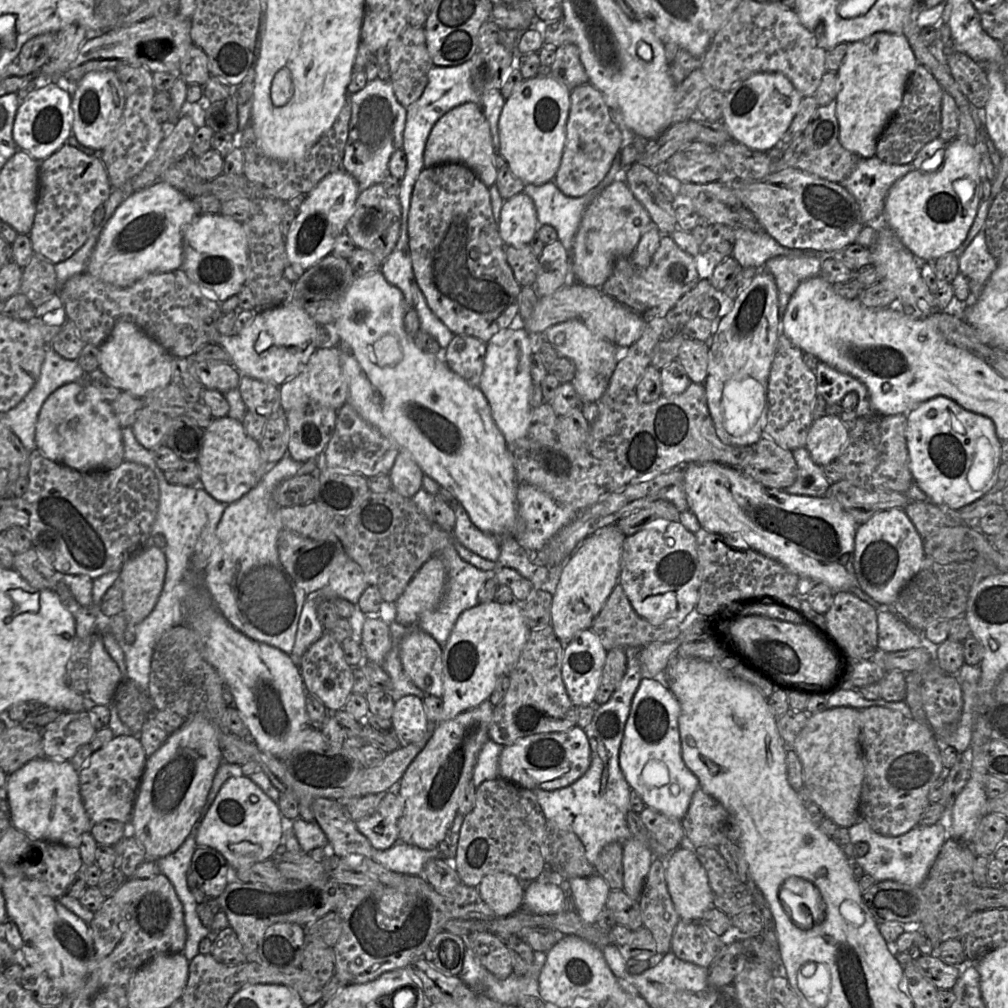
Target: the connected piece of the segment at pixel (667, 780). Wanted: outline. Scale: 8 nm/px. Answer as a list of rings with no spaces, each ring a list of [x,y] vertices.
[[[643,678],[633,697],[620,748],[620,767],[632,791],[636,791],[646,806],[669,816],[682,819],[686,814],[699,780],[686,766],[681,754],[679,716],[681,707],[661,679]]]

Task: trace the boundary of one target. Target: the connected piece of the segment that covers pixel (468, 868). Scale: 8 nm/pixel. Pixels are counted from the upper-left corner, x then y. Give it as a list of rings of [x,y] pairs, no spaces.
[[[503,778],[486,780],[476,789],[475,807],[464,816],[452,865],[461,881],[471,887],[478,887],[486,875],[496,872],[511,874],[521,882],[537,880],[547,868],[542,854],[547,824],[533,790]]]

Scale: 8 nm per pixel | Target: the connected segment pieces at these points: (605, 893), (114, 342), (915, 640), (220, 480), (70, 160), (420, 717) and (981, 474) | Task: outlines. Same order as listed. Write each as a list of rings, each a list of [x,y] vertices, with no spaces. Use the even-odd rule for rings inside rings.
[[[596,872],[589,877],[574,877],[564,880],[569,881],[577,914],[584,922],[596,925],[599,914],[606,907],[611,890],[607,882]]]
[[[129,320],[117,321],[110,336],[98,348],[99,369],[122,392],[144,398],[172,381],[174,357],[158,341]]]
[[[878,612],[878,649],[897,652],[925,647],[936,660],[938,645],[925,638],[924,633],[915,631],[893,612]]]
[[[231,417],[214,418],[204,429],[202,449],[196,462],[199,466],[199,484],[215,500],[229,505],[253,489],[267,472],[270,465],[261,451],[259,442],[251,438],[245,431],[242,423]]]
[[[68,143],[38,162],[36,212],[28,235],[33,252],[56,264],[71,257],[86,242],[95,227],[93,213],[108,199],[113,187],[100,156],[86,154]]]
[[[400,696],[395,701],[390,720],[401,746],[419,742],[428,735],[430,723],[423,701],[418,696]]]
[[[936,396],[926,400],[907,413],[906,444],[909,455],[909,466],[914,483],[927,495],[928,499],[937,506],[946,506],[951,510],[958,510],[971,504],[990,492],[995,485],[1001,461],[1001,440],[996,435],[994,422],[987,416],[969,411],[958,405],[954,400],[946,396]]]

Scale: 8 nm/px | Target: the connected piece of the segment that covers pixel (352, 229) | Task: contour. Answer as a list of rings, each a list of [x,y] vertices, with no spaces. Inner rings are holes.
[[[381,183],[360,191],[354,212],[345,226],[356,247],[370,251],[382,262],[392,253],[398,241],[402,222],[402,208],[398,196],[388,195]]]

